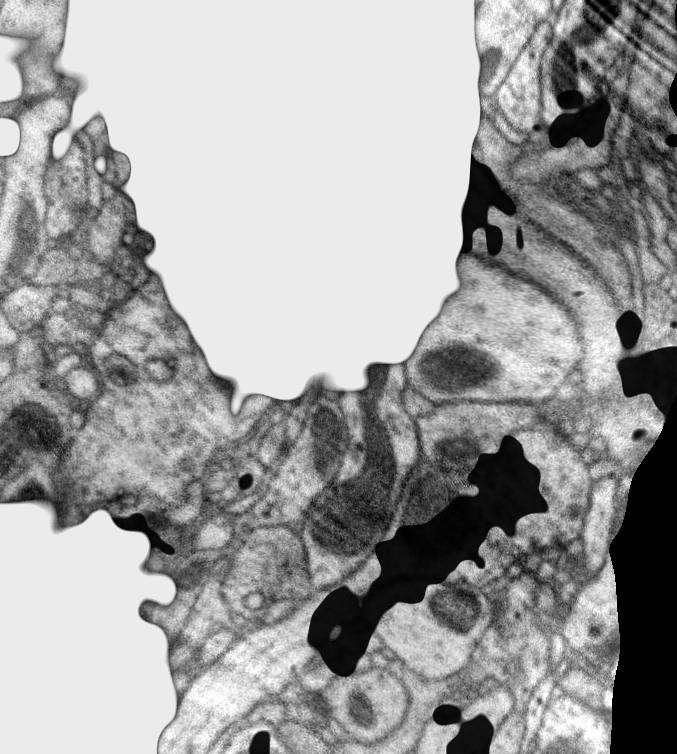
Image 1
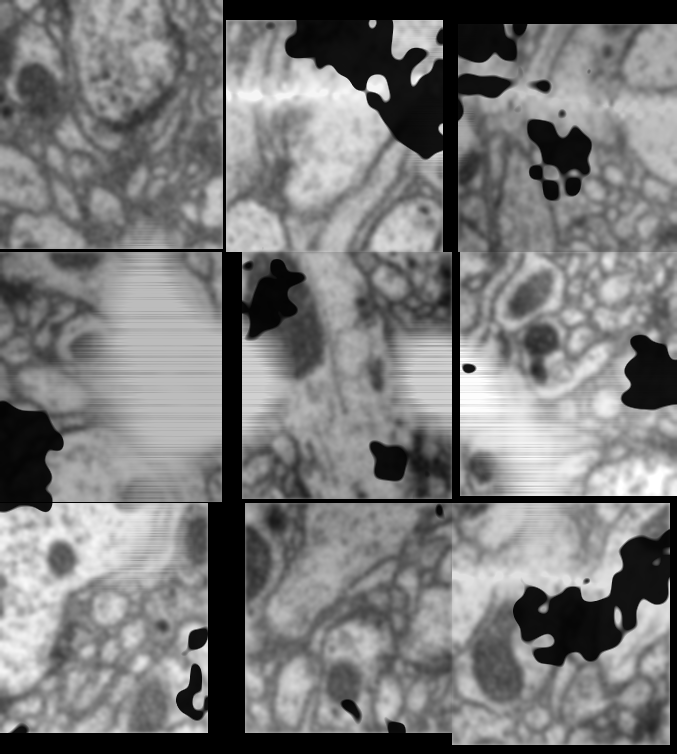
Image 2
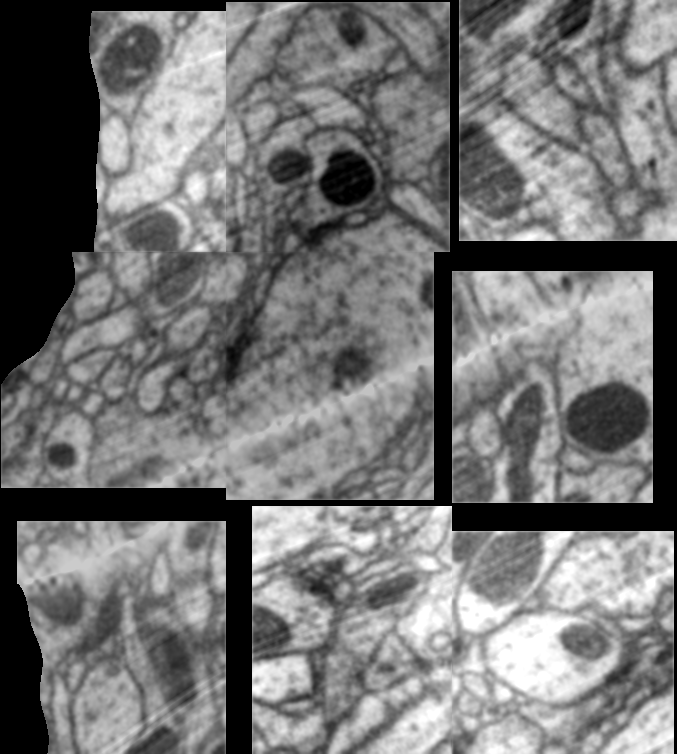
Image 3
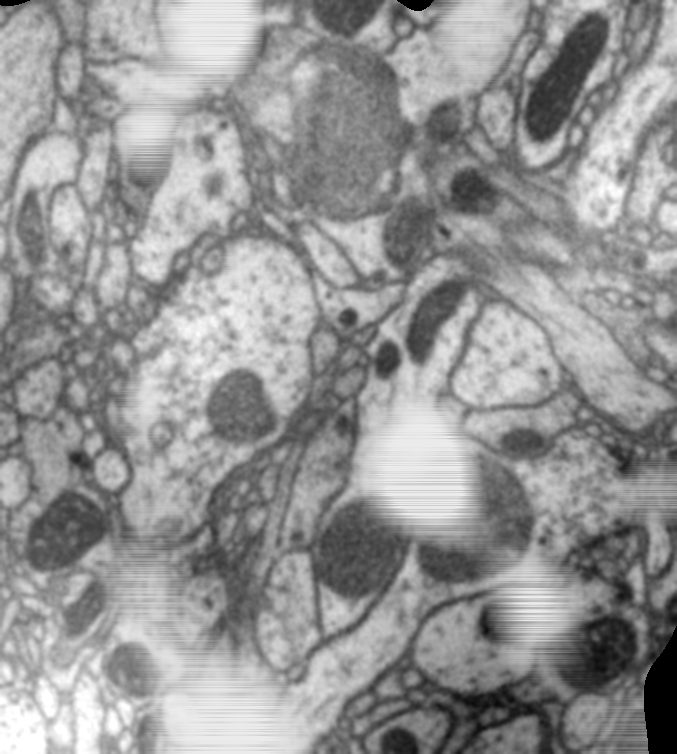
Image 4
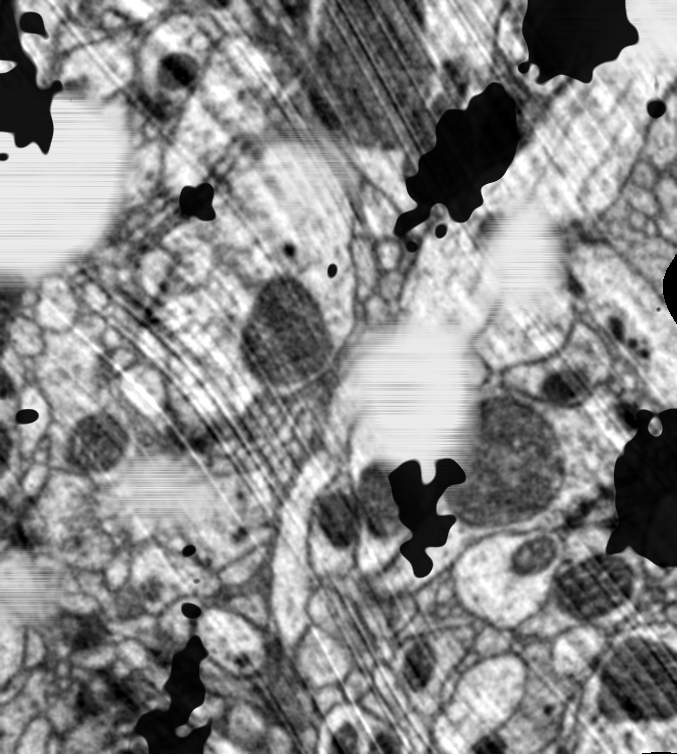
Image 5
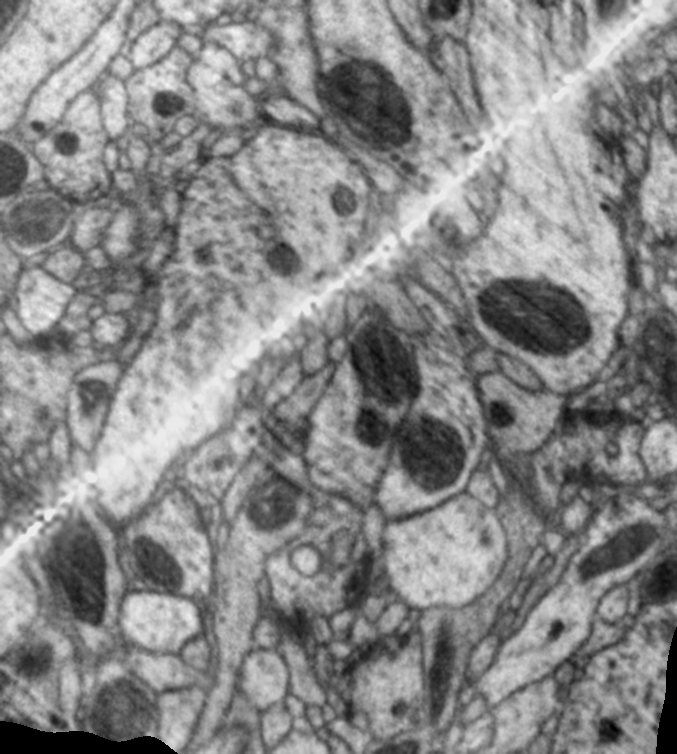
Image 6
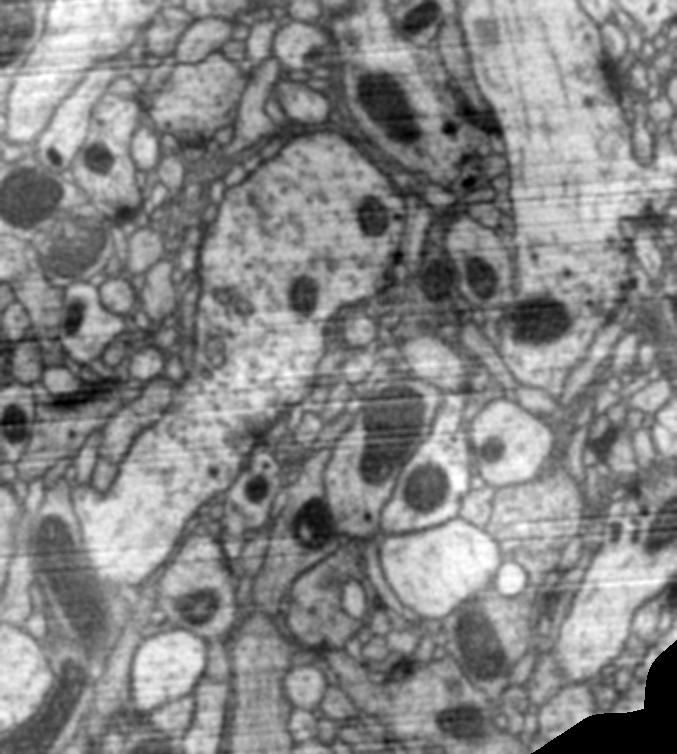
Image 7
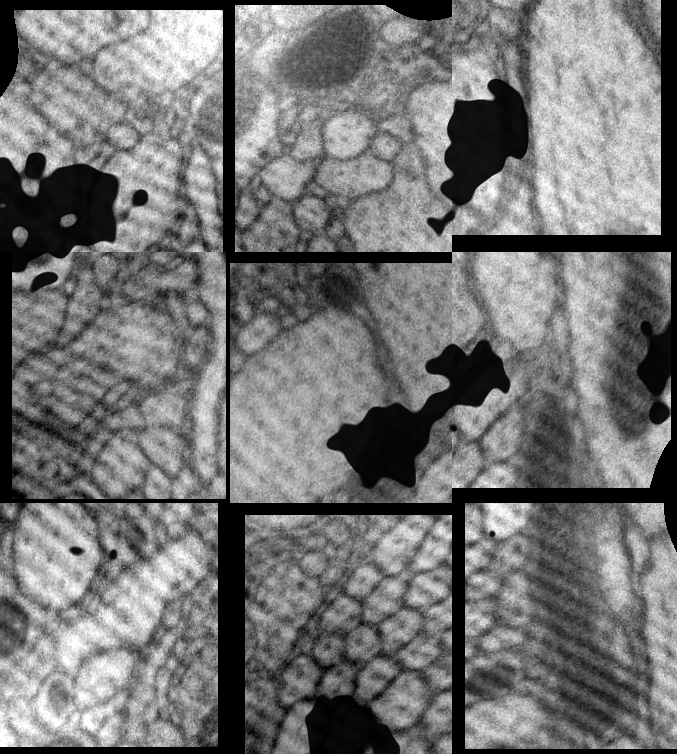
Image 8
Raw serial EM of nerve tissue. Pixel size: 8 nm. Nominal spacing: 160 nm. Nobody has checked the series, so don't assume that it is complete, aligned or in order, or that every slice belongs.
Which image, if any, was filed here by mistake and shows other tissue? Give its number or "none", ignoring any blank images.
8

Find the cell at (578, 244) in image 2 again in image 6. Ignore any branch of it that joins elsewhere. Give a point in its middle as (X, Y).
(267, 677)

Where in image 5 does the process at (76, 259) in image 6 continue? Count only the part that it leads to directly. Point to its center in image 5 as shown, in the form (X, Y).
(57, 309)

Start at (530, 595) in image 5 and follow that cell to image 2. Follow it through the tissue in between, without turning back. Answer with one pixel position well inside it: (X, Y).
(676, 129)

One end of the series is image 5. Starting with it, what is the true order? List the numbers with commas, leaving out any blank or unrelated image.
5, 4, 1, 3, 6, 7, 2

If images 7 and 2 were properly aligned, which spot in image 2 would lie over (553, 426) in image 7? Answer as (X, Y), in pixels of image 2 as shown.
(101, 214)

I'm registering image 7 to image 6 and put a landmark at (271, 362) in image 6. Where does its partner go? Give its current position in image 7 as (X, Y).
(282, 423)

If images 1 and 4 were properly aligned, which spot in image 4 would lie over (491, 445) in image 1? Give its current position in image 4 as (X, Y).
(528, 448)

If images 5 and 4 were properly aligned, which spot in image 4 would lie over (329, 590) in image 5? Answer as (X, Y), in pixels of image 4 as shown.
(283, 666)

